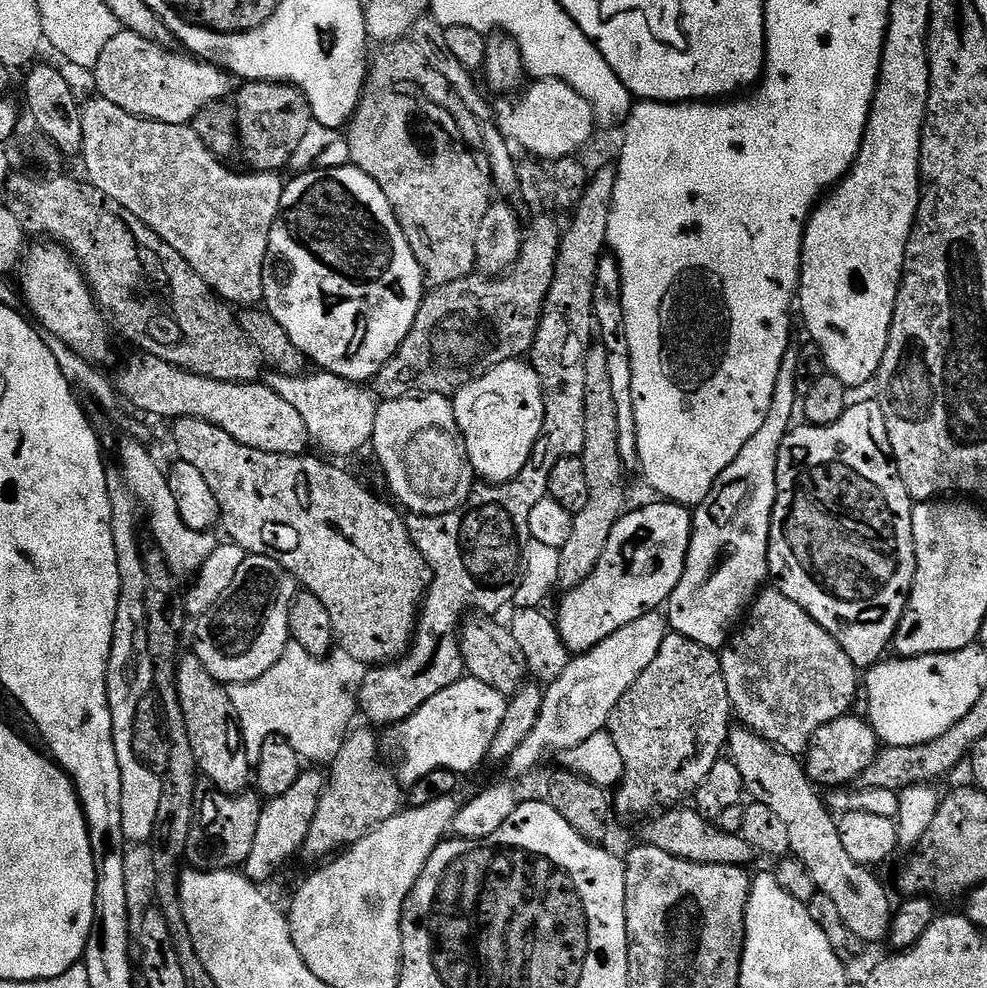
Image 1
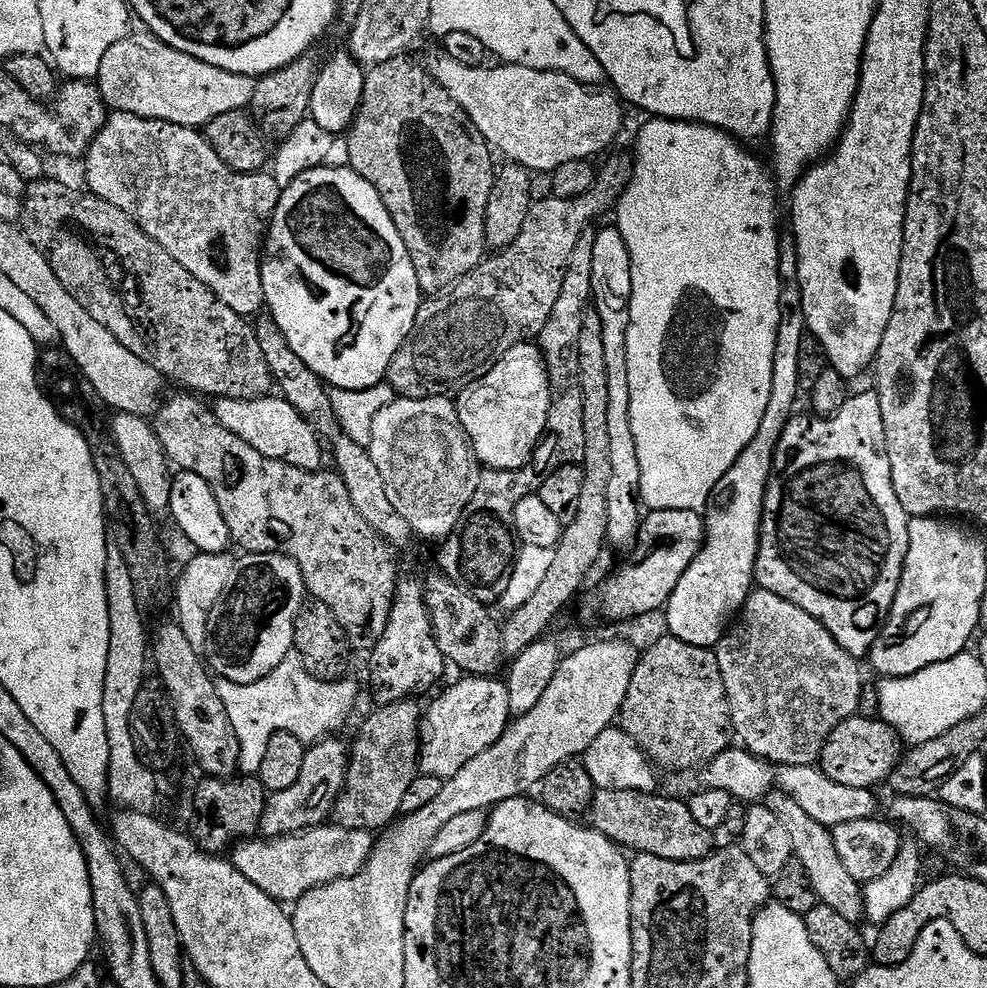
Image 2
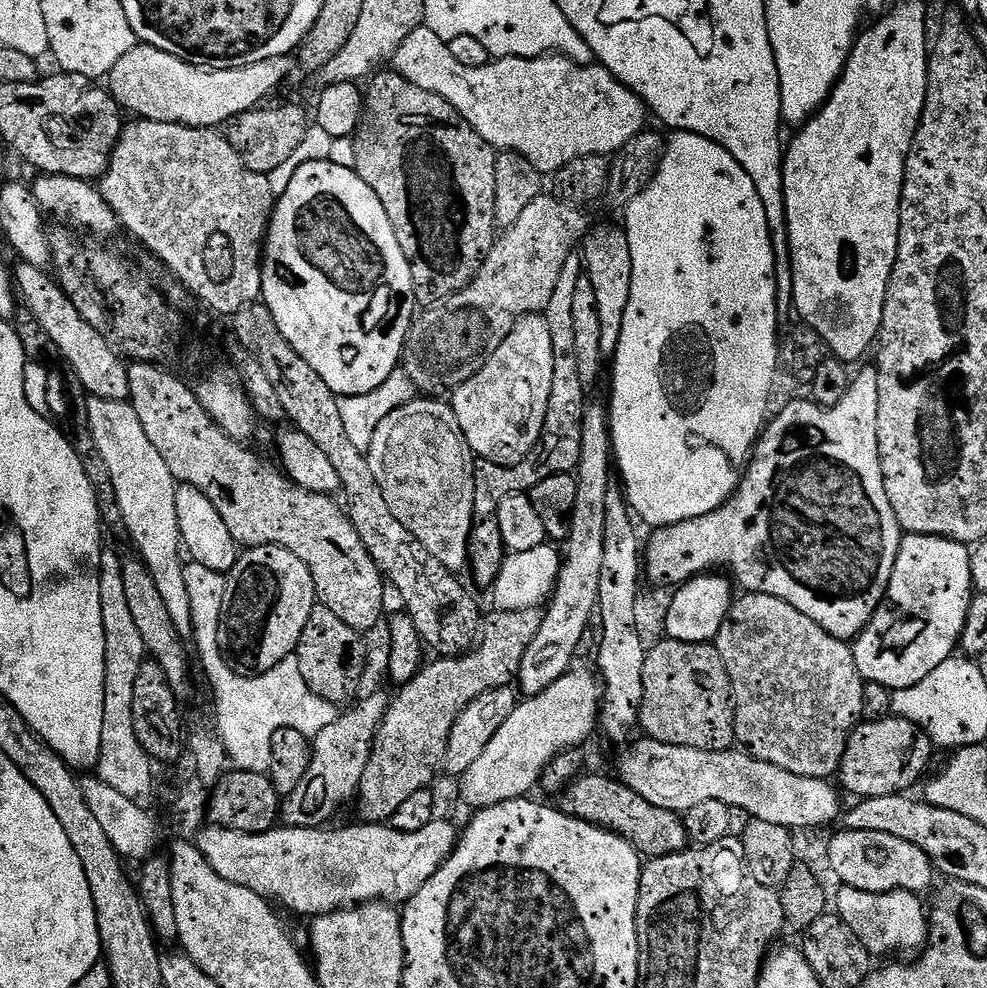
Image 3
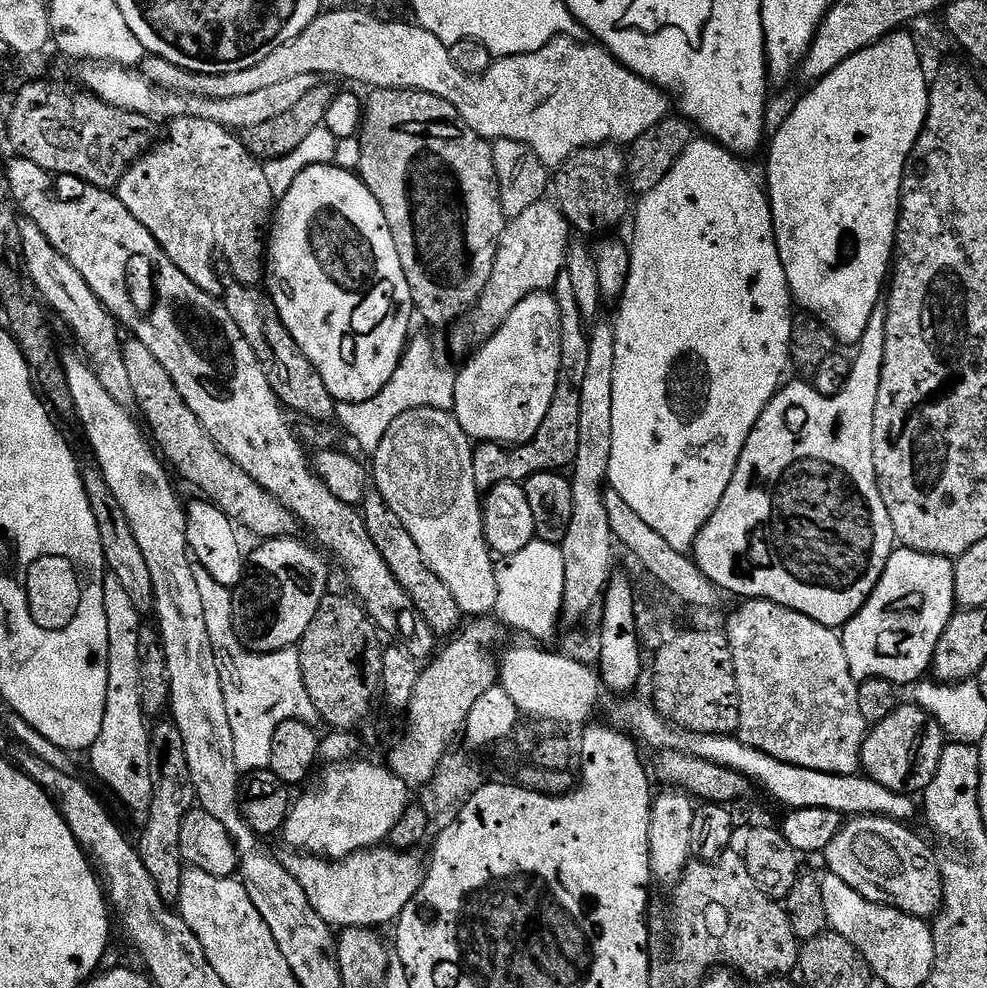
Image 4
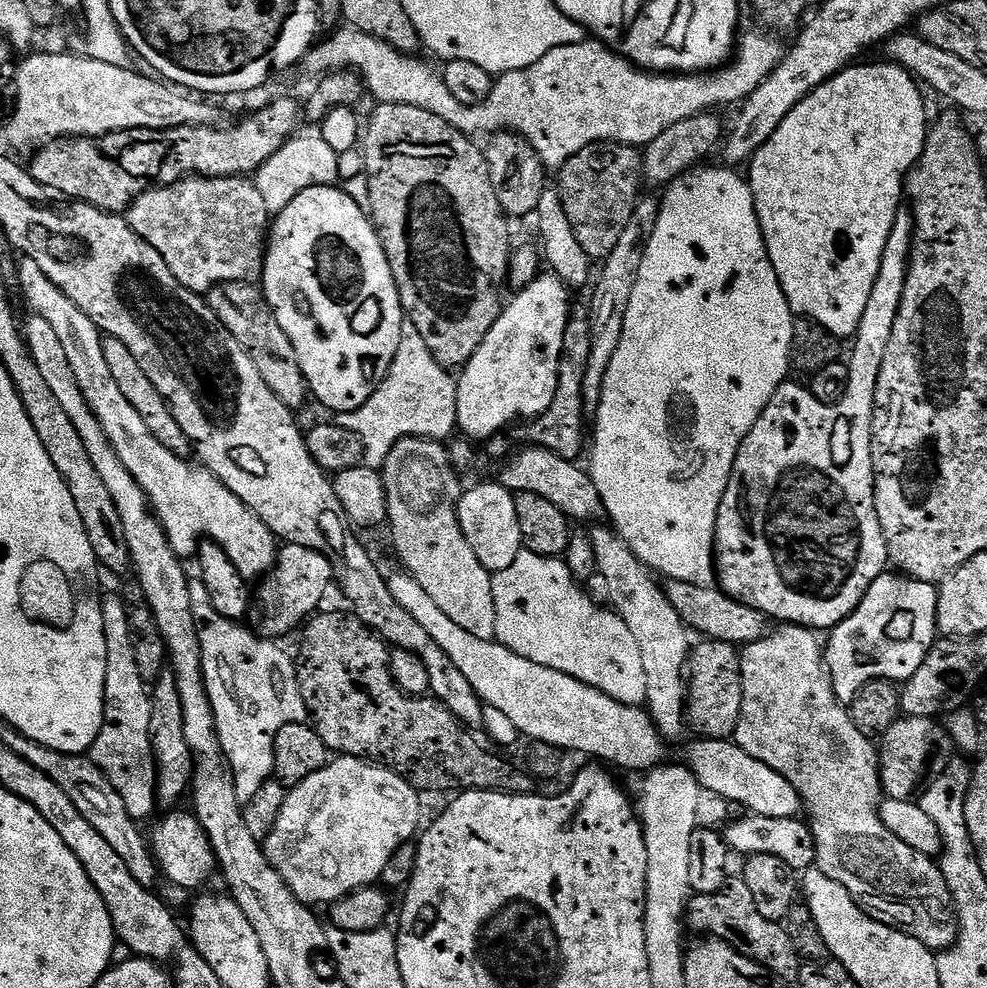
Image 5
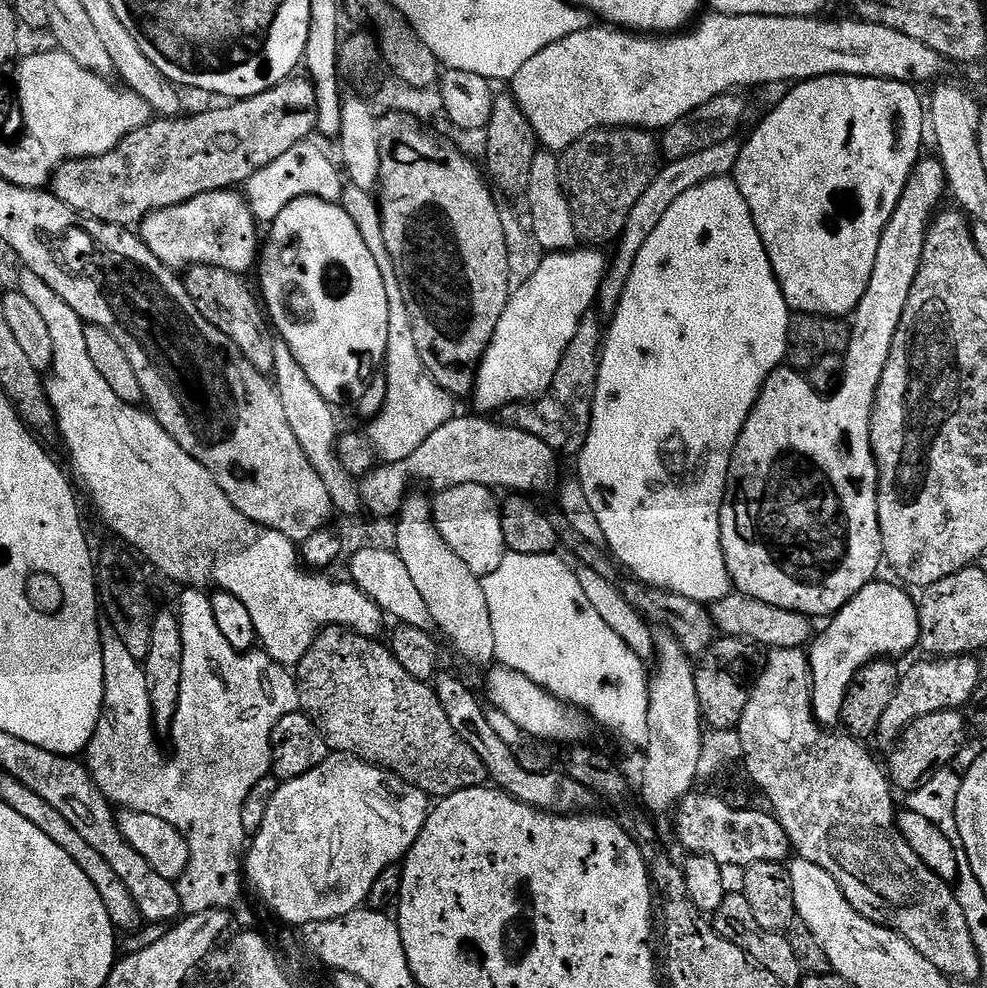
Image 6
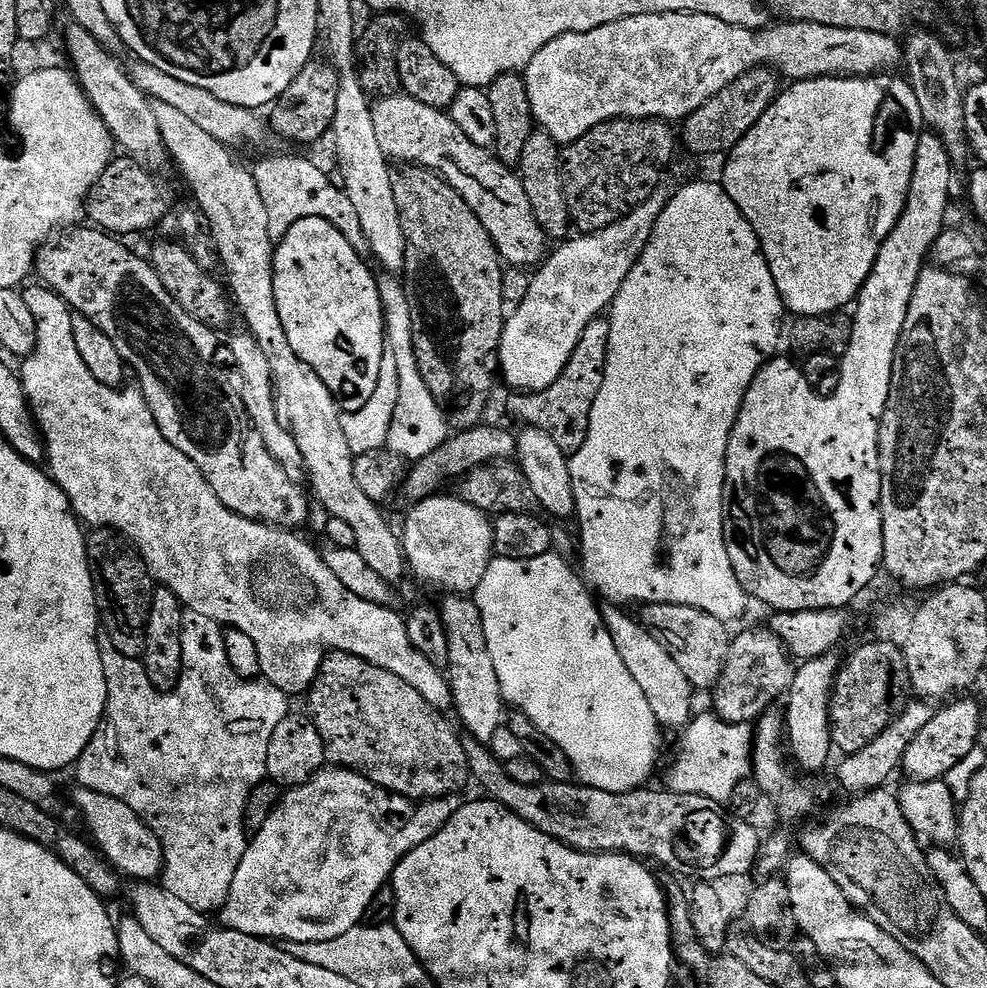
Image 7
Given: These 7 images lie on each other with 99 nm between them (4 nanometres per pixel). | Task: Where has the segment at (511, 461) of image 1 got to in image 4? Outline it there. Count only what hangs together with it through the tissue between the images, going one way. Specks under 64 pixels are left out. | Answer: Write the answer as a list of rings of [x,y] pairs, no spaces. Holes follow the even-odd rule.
[[[535,292],[527,296],[502,322],[500,329],[481,344],[472,360],[456,376],[456,406],[454,419],[472,442],[519,446],[529,444],[538,434],[538,426],[550,410],[554,390],[558,387],[560,373],[560,315],[555,295],[548,292]]]

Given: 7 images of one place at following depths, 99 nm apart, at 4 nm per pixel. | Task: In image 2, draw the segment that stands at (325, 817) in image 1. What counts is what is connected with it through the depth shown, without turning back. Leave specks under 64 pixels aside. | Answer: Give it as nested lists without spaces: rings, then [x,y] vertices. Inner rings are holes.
[[[409,698],[377,707],[377,712],[365,718],[356,741],[351,741],[348,777],[331,814],[340,828],[375,833],[401,815],[402,797],[420,772],[422,708],[416,702]]]

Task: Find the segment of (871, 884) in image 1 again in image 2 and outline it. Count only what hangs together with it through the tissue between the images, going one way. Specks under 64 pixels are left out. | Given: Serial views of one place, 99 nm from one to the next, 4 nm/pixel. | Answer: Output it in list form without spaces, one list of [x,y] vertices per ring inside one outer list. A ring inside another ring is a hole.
[[[782,790],[773,791],[767,797],[766,806],[774,810],[774,814],[778,814],[778,819],[785,824],[790,834],[793,857],[802,862],[806,878],[810,878],[810,886],[814,886],[817,901],[830,906],[830,910],[835,910],[837,914],[842,914],[842,918],[853,922],[863,921],[864,890],[861,881],[855,880],[853,875],[846,871],[846,866],[842,866],[831,831],[826,826],[814,822],[814,818],[810,818],[810,814],[806,814],[806,810],[802,810],[802,806],[798,806],[798,802],[794,802],[794,798],[790,798]]]

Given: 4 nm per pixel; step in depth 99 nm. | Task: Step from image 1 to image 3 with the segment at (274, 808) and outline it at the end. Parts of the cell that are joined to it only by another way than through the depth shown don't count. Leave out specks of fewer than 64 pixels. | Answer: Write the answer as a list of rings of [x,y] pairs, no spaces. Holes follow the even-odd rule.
[[[372,692],[369,696],[363,696],[347,710],[341,711],[337,720],[312,740],[310,770],[306,770],[302,782],[298,782],[297,788],[282,800],[282,820],[287,827],[318,828],[327,825],[327,820],[351,796],[353,799],[359,793],[362,774],[366,774],[366,762],[370,762],[376,731],[380,729],[390,703],[389,693]]]

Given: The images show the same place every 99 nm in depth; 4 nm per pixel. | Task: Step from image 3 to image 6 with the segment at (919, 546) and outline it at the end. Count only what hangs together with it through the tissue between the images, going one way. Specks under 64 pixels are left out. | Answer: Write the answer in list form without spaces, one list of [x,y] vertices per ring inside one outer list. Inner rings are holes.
[[[880,583],[867,584],[841,612],[831,617],[829,624],[832,625],[811,641],[812,713],[825,729],[835,729],[835,724],[841,723],[848,687],[867,664],[873,660],[904,656],[920,643],[917,601],[911,600],[903,587]]]

